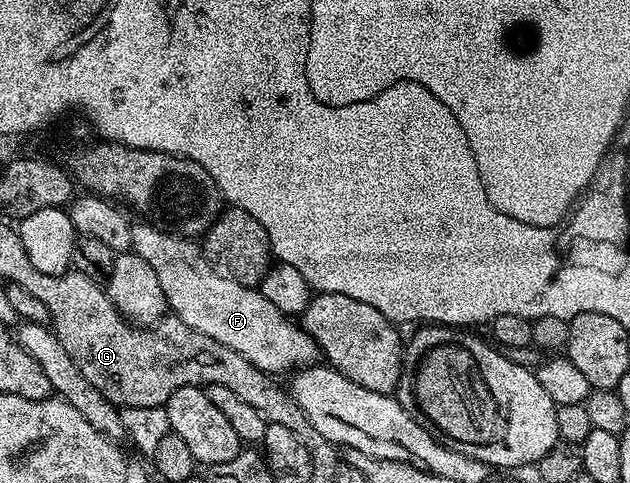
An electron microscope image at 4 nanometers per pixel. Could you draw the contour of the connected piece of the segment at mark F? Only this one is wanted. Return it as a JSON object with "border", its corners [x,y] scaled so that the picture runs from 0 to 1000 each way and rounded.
{"border":[[[216,464],[210,472],[208,524],[225,530],[225,538],[232,538],[238,555],[244,555],[252,584],[257,586],[267,640],[289,663],[289,671],[333,696],[333,704],[346,704],[346,712],[359,712],[359,720],[371,720],[378,737],[390,737],[390,745],[397,745],[397,754],[403,754],[410,764],[433,778],[444,778],[449,766],[463,770],[471,762],[500,758],[510,747],[508,718],[487,692],[481,673],[470,669],[468,675],[463,669],[468,665],[460,663],[459,652],[441,646],[441,638],[435,638],[435,629],[429,629],[429,621],[422,621],[422,613],[416,613],[411,598],[378,588],[378,580],[363,576],[338,551],[306,495],[267,484],[240,464]]]}

